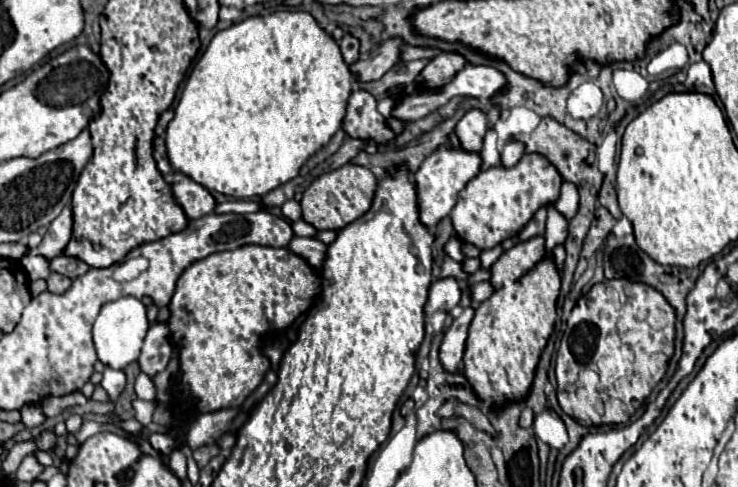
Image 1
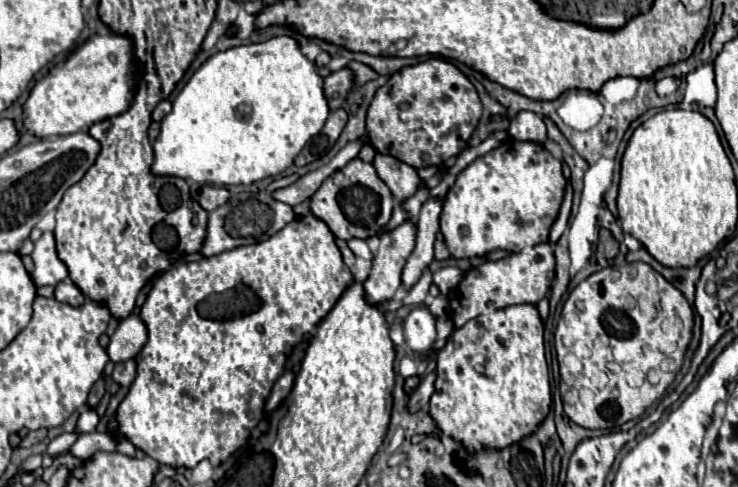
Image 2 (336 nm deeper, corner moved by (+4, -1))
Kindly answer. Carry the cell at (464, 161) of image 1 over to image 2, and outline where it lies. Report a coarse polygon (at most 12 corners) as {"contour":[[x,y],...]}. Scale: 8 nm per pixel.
{"contour":[[406,219],[380,237],[364,281],[370,303],[386,303],[416,245]]}

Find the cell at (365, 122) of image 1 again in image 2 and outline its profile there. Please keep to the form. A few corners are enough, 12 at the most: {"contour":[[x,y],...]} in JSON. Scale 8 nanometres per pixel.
{"contour":[[376,153],[372,165],[398,201],[416,193],[412,165]]}

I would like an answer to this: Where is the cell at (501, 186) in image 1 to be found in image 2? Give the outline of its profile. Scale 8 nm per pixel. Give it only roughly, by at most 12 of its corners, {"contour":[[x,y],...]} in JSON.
{"contour":[[506,139],[448,189],[456,259],[548,241],[562,163]]}

